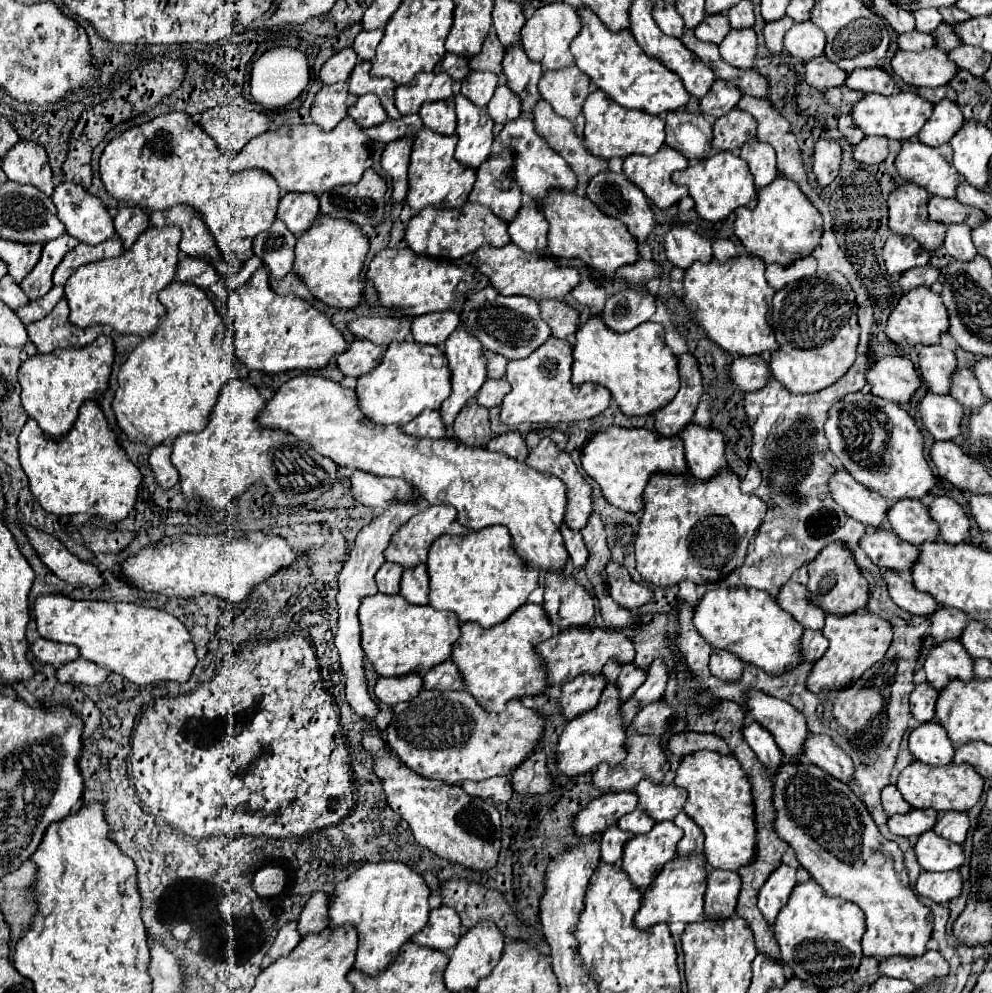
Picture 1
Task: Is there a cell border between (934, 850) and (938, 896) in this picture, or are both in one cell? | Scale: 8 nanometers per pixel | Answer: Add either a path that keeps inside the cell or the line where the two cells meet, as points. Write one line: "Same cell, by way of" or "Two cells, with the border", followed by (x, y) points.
Two cells, with the border (921, 869), (936, 872), (958, 870)

